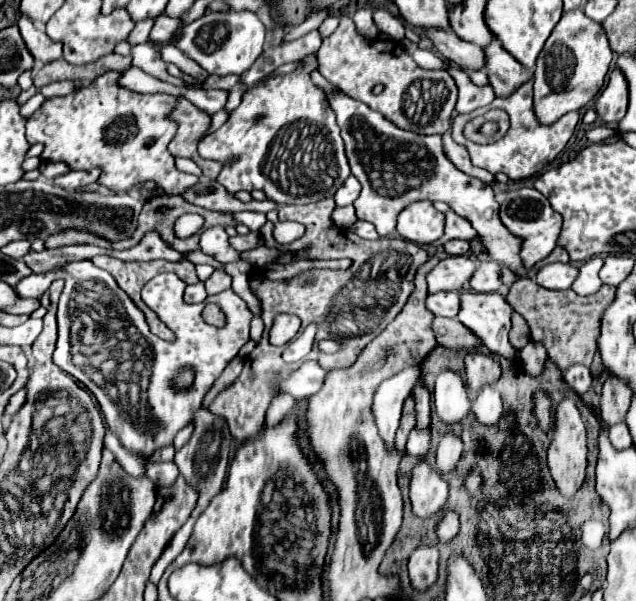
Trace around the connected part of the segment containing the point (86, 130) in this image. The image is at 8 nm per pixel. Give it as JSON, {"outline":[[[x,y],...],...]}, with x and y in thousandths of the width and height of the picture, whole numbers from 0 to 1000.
{"outline":[[[168,118],[149,135],[143,135],[137,145],[115,151],[112,158],[71,165],[71,171],[42,198],[42,235],[71,241],[71,251],[64,258],[68,268],[99,268],[118,285],[140,285],[146,278],[159,278],[162,288],[156,295],[156,304],[162,311],[178,314],[181,321],[200,321],[215,304],[237,298],[253,308],[263,324],[288,324],[294,314],[307,311],[310,291],[278,285],[272,258],[263,251],[263,238],[278,218],[278,205],[269,198],[269,185],[275,181],[278,161],[259,155],[212,155],[184,138],[190,125],[190,118]]]}

